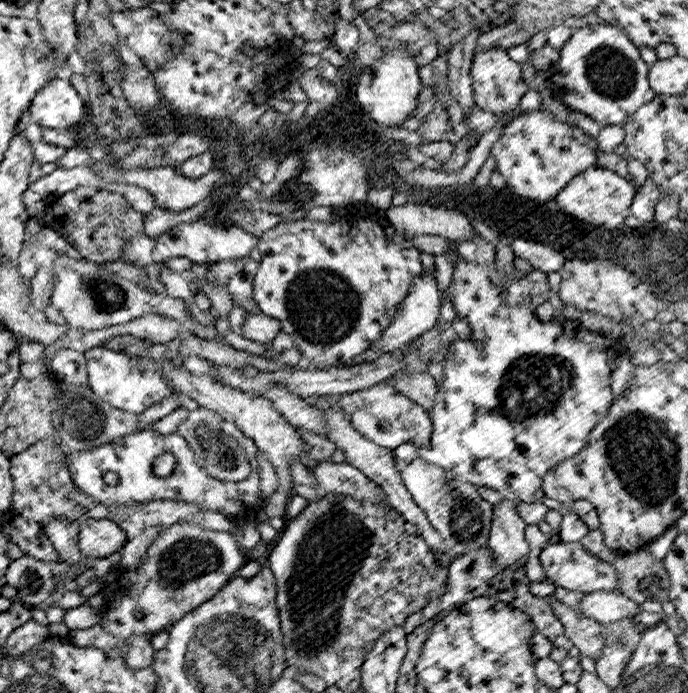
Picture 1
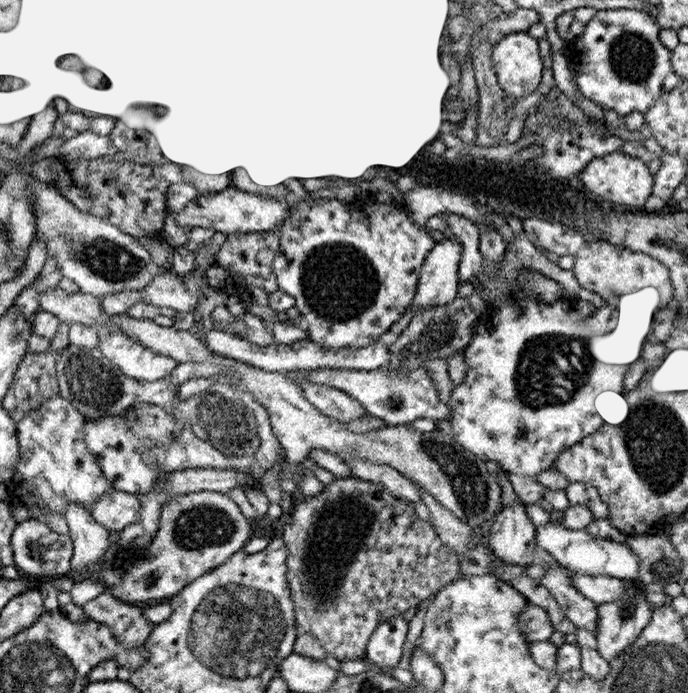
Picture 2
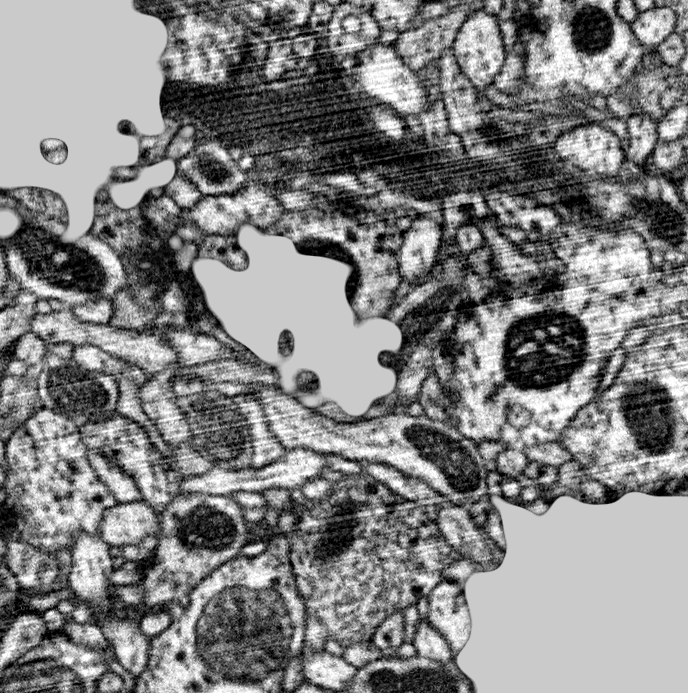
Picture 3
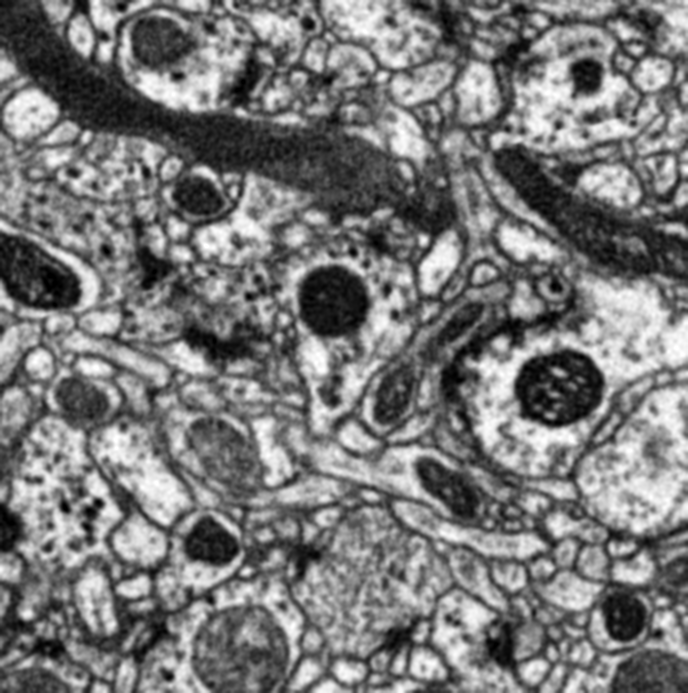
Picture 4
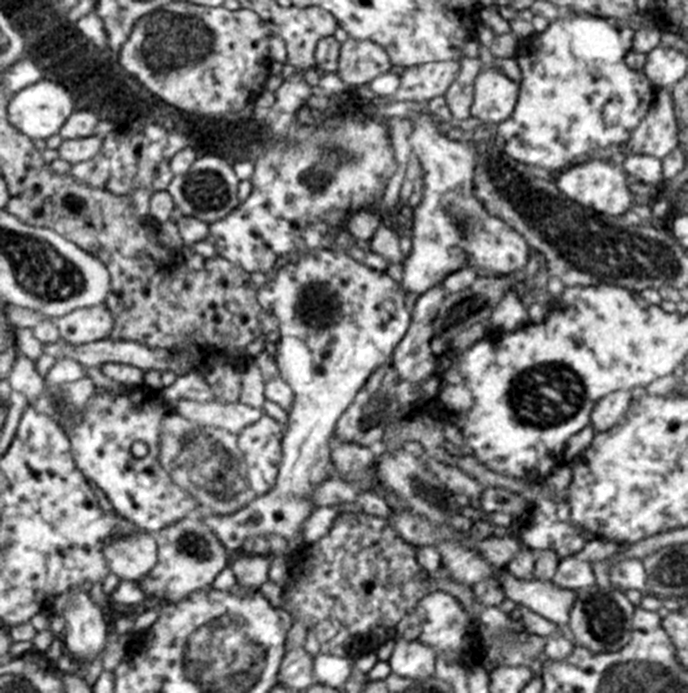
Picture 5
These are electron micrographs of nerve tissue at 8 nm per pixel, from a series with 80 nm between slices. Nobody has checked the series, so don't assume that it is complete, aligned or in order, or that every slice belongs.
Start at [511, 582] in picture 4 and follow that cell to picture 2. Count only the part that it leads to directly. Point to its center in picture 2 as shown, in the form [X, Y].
[511, 536]

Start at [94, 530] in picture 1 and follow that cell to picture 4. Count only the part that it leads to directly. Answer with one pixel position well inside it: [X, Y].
[138, 543]

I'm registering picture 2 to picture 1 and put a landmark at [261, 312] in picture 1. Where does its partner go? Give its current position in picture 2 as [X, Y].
[278, 286]

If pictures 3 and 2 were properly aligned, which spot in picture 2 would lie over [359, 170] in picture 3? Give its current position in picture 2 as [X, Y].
[386, 178]

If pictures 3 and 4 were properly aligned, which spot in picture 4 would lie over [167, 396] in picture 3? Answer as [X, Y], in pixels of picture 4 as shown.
[177, 412]

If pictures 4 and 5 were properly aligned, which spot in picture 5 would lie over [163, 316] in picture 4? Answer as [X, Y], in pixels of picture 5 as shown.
[148, 321]

